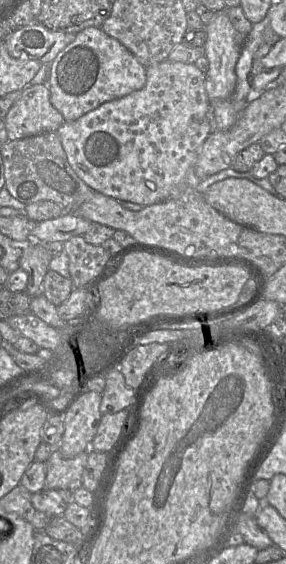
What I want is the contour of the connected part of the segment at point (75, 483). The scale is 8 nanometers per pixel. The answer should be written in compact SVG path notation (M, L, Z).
M59 448L45 462L46 479L44 489L66 490L73 493L82 486L82 474L88 459L88 451L73 458L66 458Z

